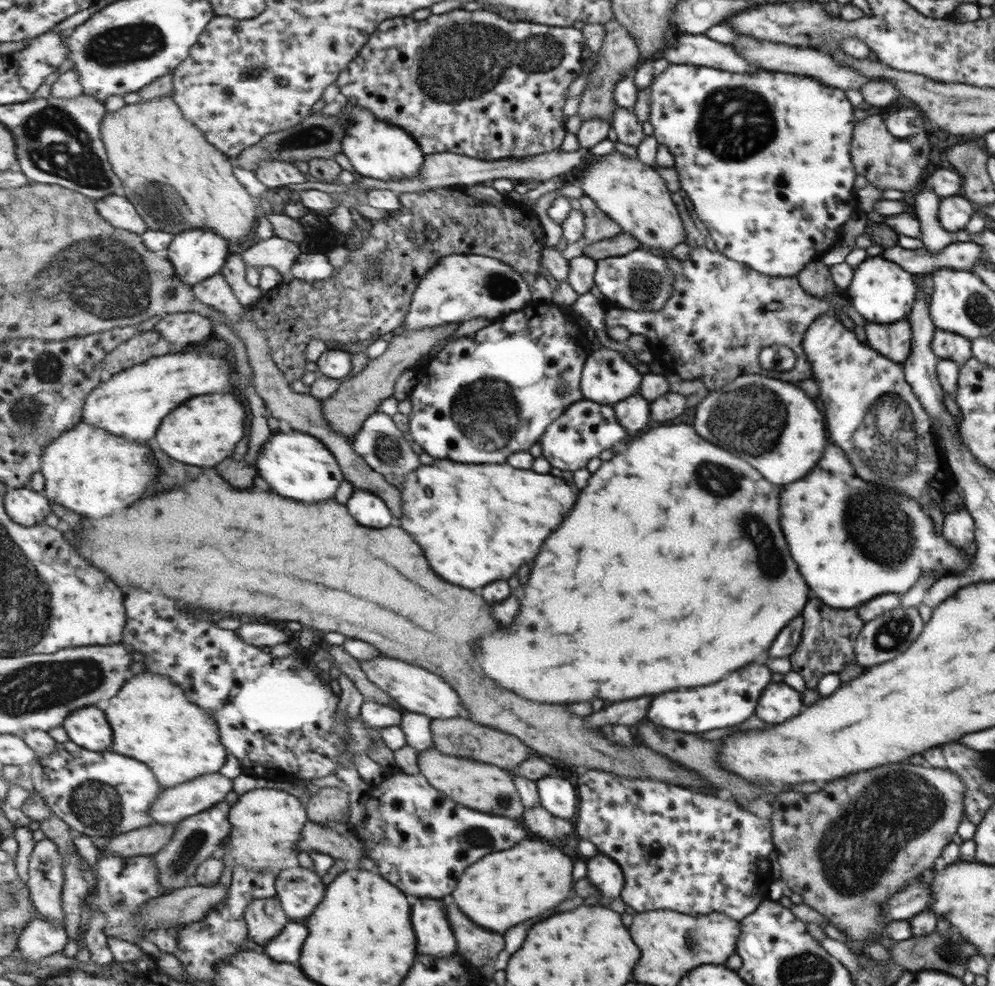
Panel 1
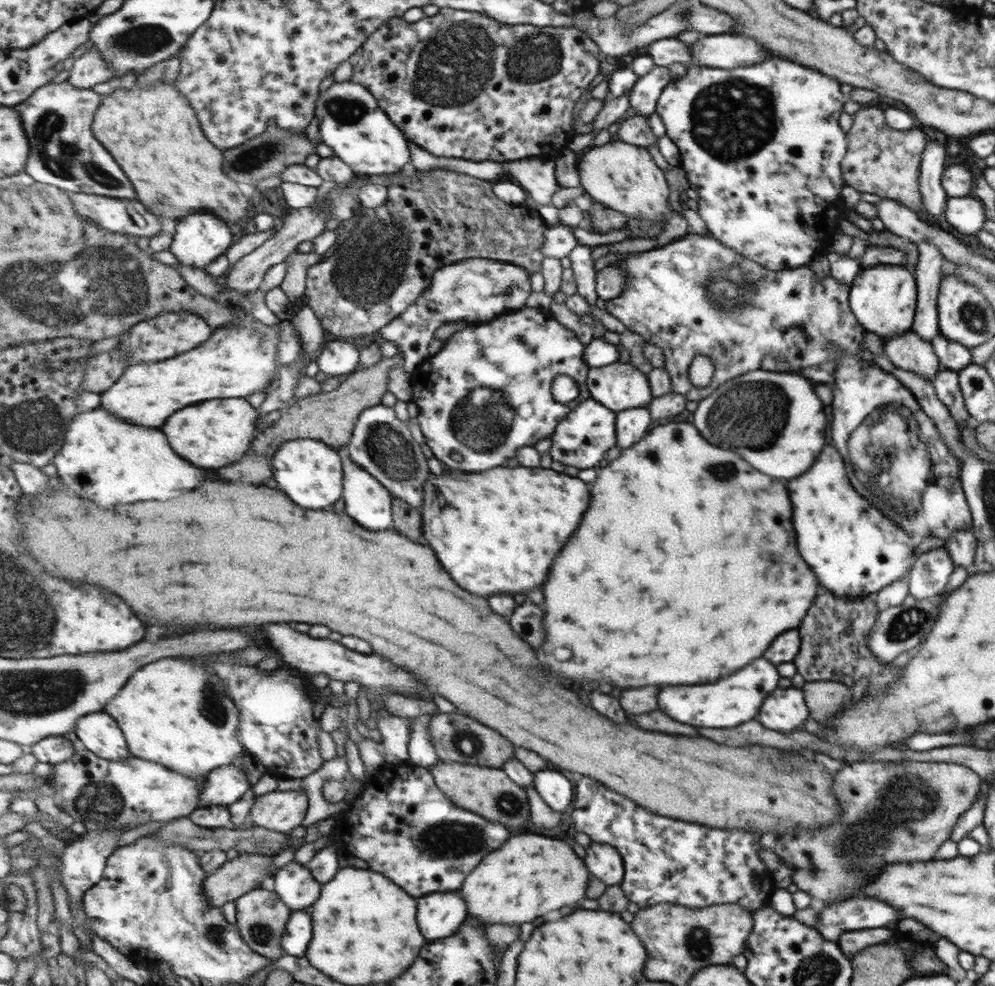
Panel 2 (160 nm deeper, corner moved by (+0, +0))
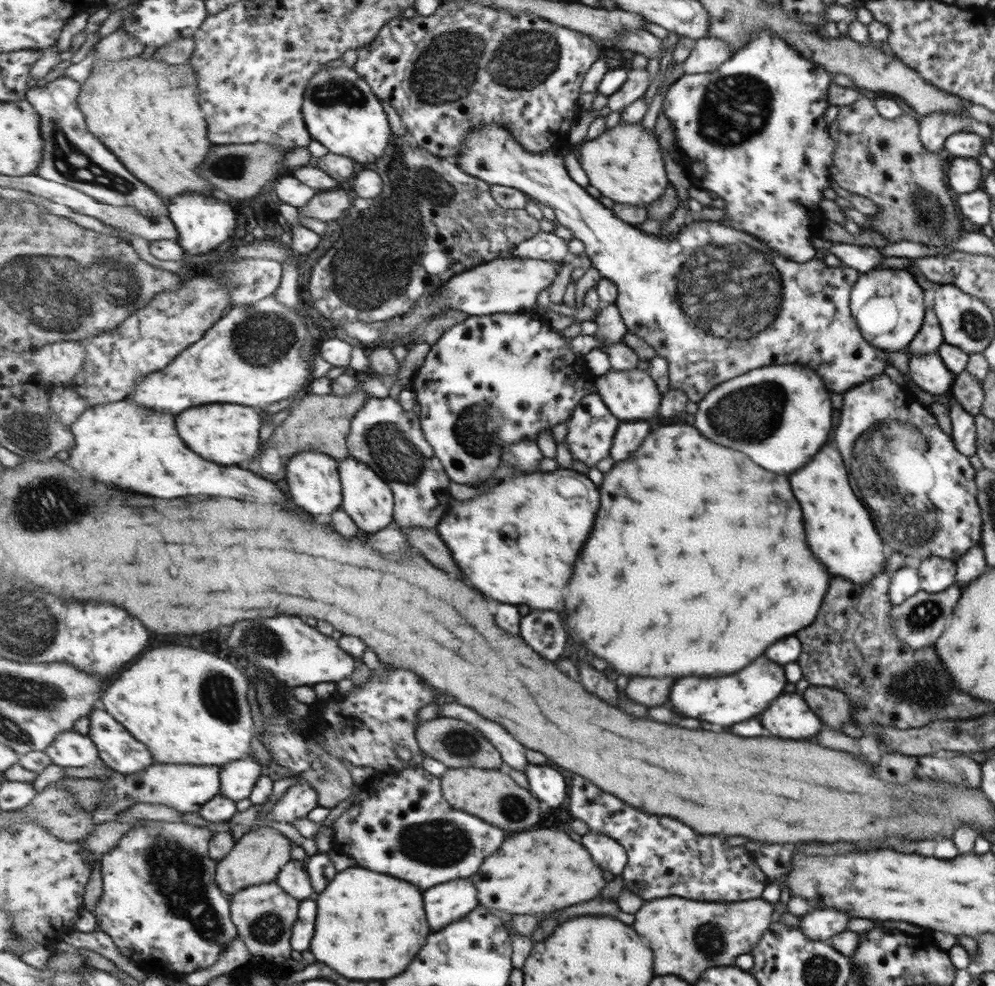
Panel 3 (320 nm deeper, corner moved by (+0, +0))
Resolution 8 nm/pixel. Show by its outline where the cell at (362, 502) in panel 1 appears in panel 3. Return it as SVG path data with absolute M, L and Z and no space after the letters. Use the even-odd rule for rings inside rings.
M351 456L339 462L339 469L344 491L343 508L352 516L361 530L367 533L383 531L388 524L395 521L396 495L393 492L393 486L380 473Z

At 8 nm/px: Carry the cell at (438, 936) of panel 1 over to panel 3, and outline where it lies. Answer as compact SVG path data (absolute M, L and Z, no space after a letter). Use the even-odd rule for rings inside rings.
M457 879L451 884L439 884L425 892L425 908L435 932L463 918L479 906L479 890L473 879Z

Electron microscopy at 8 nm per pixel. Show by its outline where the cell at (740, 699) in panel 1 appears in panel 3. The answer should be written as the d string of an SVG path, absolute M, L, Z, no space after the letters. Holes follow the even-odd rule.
M759 656L757 660L753 660L753 664L749 664L749 668L741 668L741 672L735 672L729 676L679 678L669 692L669 704L687 718L731 726L765 710L767 704L783 692L783 686L785 686L783 668L779 663L769 662L765 656Z

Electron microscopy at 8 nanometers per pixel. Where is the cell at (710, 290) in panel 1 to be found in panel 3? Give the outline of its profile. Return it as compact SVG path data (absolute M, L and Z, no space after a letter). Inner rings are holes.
M493 123L481 127L479 131L471 131L468 134L468 139L464 140L462 151L458 154L458 164L465 172L471 176L476 176L479 180L484 180L490 185L501 185L511 188L518 188L527 193L528 196L538 204L548 204L554 209L556 214L556 221L561 226L569 229L574 234L574 239L581 240L585 243L585 254L590 260L590 266L595 268L600 277L611 280L616 287L617 296L614 305L617 307L622 323L625 325L627 332L642 338L657 355L660 355L667 361L668 365L668 383L671 389L682 390L688 400L691 402L699 402L704 398L704 395L712 390L718 384L724 383L726 380L743 375L747 370L753 368L761 368L761 366L771 366L771 364L803 364L807 368L813 369L824 384L833 393L843 393L853 386L867 382L875 376L879 376L885 370L885 366L889 364L887 360L887 352L879 348L875 348L864 339L862 333L859 331L859 326L856 324L855 318L852 316L851 309L848 307L848 302L851 299L852 288L855 286L857 278L857 270L851 267L829 268L825 266L824 262L819 260L809 260L801 263L799 261L787 260L781 258L777 252L765 248L765 245L759 240L755 240L753 236L748 233L739 232L739 230L729 228L729 225L721 224L720 222L710 221L693 221L688 220L679 228L675 234L669 236L653 236L651 234L644 234L638 230L636 225L625 224L616 216L612 209L607 209L601 205L599 201L591 197L586 191L585 187L581 186L569 174L566 167L566 146L557 146L545 152L534 153L521 144L516 136L510 131L509 127Z

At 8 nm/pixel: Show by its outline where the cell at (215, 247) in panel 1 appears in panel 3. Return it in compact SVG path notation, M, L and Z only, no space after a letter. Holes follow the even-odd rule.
M188 192L167 205L169 217L179 232L179 244L189 255L208 254L227 242L237 230L235 209L229 205L228 198L210 197L198 192Z

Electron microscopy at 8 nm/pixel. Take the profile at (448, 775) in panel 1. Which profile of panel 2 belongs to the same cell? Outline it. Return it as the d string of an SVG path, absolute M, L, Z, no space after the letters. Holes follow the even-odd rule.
M441 761L435 767L431 767L430 772L435 776L439 788L461 808L471 810L499 824L509 824L509 828L523 826L531 820L527 792L517 782L513 782L503 770Z

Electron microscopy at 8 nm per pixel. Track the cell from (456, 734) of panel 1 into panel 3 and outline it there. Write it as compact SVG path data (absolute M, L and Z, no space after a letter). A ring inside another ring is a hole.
M435 718L432 720L423 720L419 722L416 730L416 740L419 741L420 747L424 754L431 758L443 762L448 768L499 768L503 764L503 758L495 746L471 724L457 720L455 718Z

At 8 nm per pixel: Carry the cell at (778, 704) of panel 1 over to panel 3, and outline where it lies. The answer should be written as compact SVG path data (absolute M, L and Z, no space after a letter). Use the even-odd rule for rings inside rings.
M793 692L779 696L769 704L761 714L761 726L769 730L771 736L803 740L817 736L822 723L806 706L801 693Z

